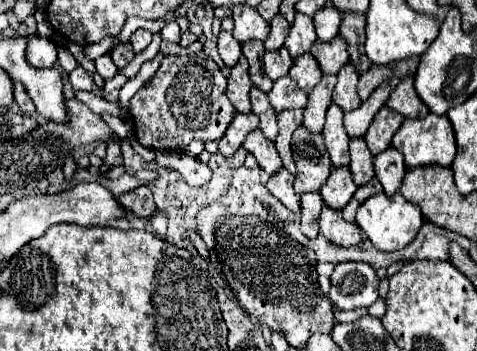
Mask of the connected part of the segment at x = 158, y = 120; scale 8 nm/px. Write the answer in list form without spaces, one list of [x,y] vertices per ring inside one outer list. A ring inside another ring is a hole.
[[[202,50],[198,54],[190,56],[164,56],[156,76],[140,88],[132,98],[130,98],[130,116],[134,120],[134,130],[136,138],[142,146],[152,148],[152,150],[186,150],[186,146],[192,140],[200,142],[210,142],[210,140],[220,140],[228,128],[228,124],[234,118],[234,106],[226,96],[226,78],[216,66],[212,58],[208,58]]]

